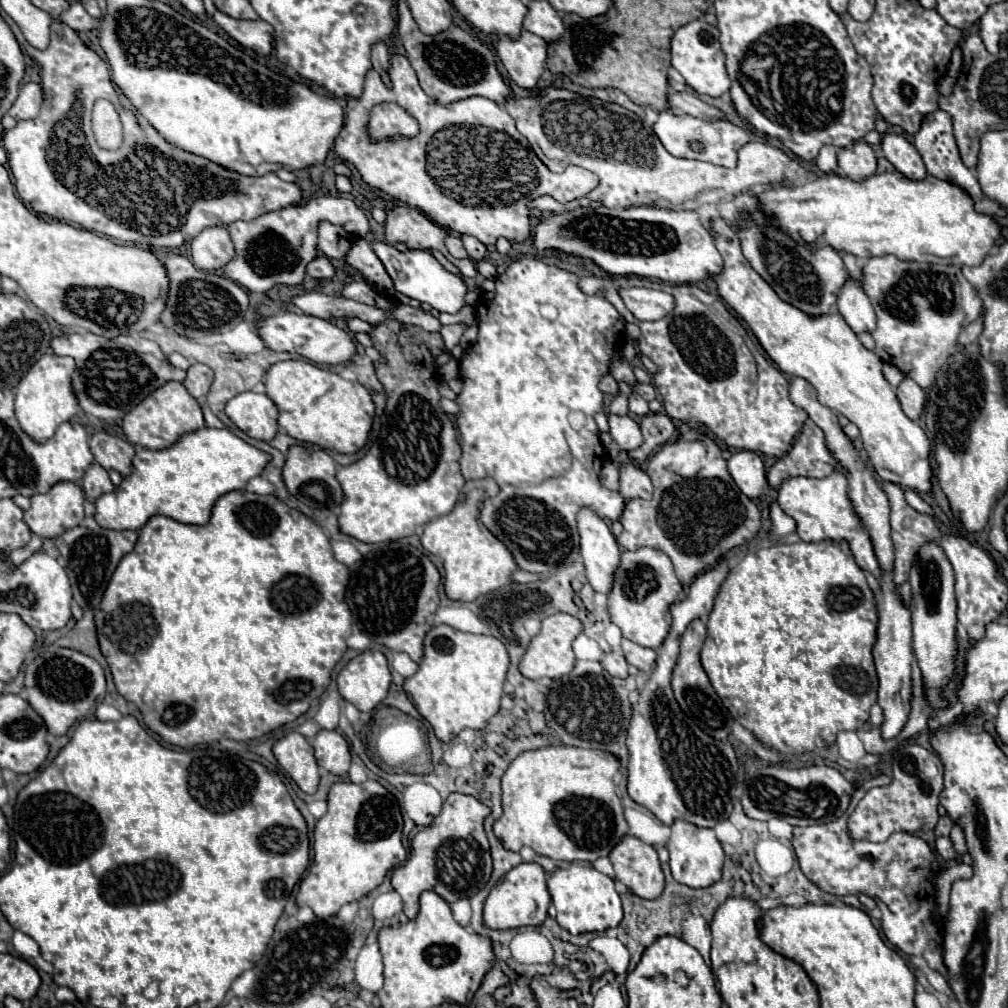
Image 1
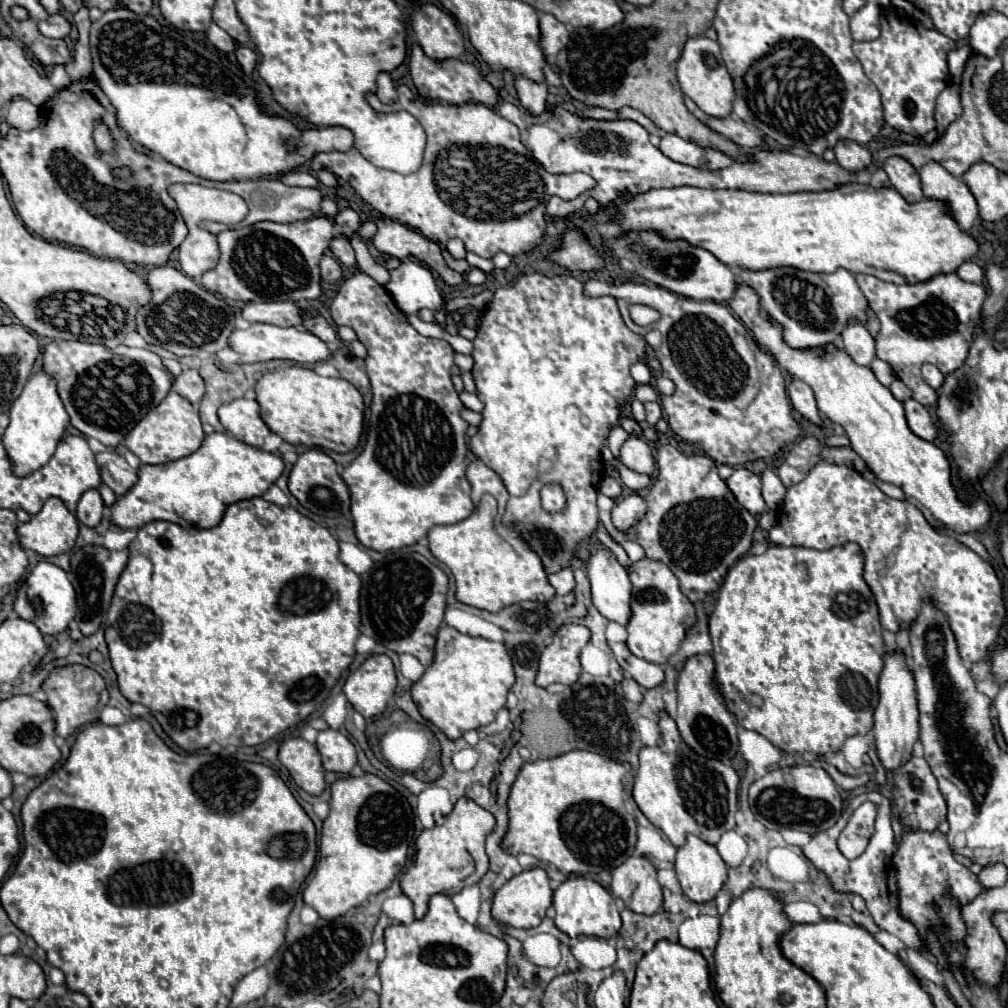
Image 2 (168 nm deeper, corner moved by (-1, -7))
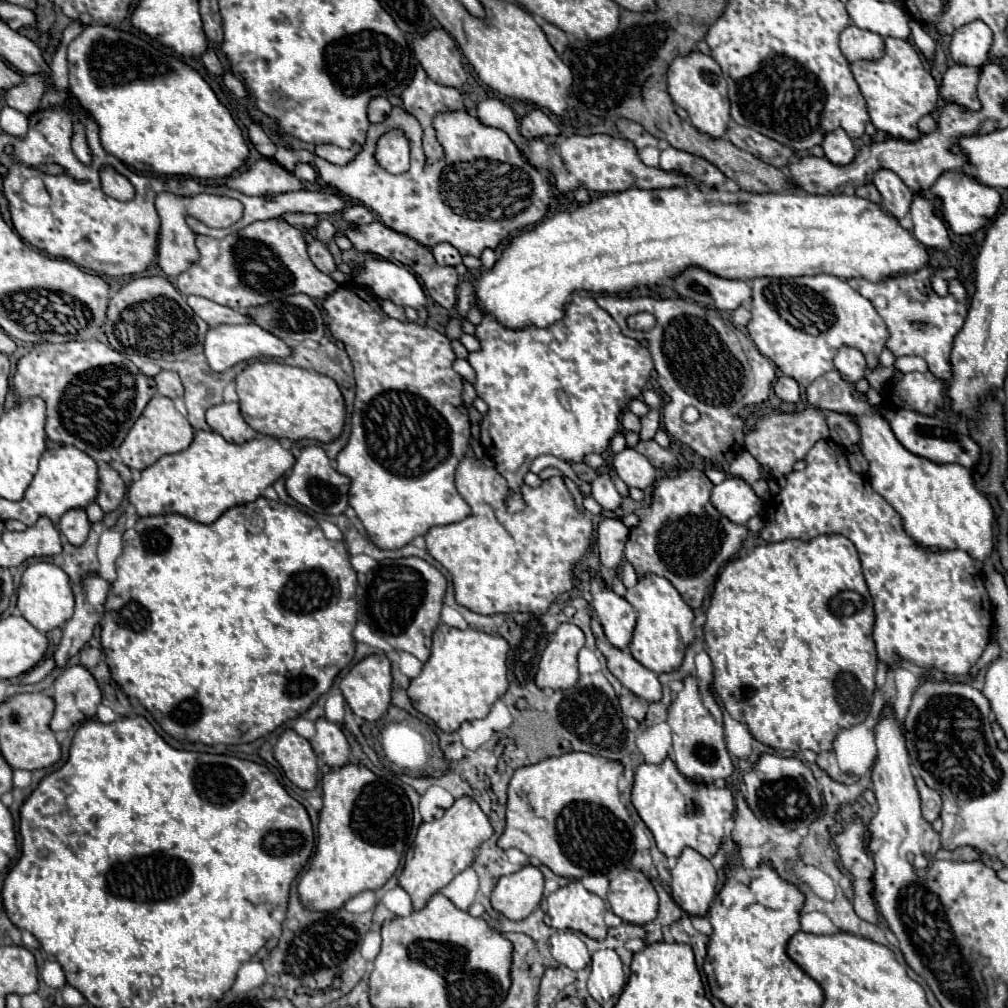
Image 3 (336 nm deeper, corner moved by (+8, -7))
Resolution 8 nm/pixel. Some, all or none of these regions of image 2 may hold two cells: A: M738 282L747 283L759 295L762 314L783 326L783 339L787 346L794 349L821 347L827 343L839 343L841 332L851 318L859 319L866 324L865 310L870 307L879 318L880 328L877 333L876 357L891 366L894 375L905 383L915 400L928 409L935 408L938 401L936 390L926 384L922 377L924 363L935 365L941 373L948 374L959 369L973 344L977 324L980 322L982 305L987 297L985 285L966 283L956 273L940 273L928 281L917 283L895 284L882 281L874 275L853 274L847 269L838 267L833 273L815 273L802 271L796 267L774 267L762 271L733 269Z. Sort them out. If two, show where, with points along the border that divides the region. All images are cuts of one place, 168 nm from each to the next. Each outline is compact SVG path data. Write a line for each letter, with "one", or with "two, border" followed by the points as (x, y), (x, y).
A: two, border (854, 274), (856, 285), (866, 299), (868, 306)

